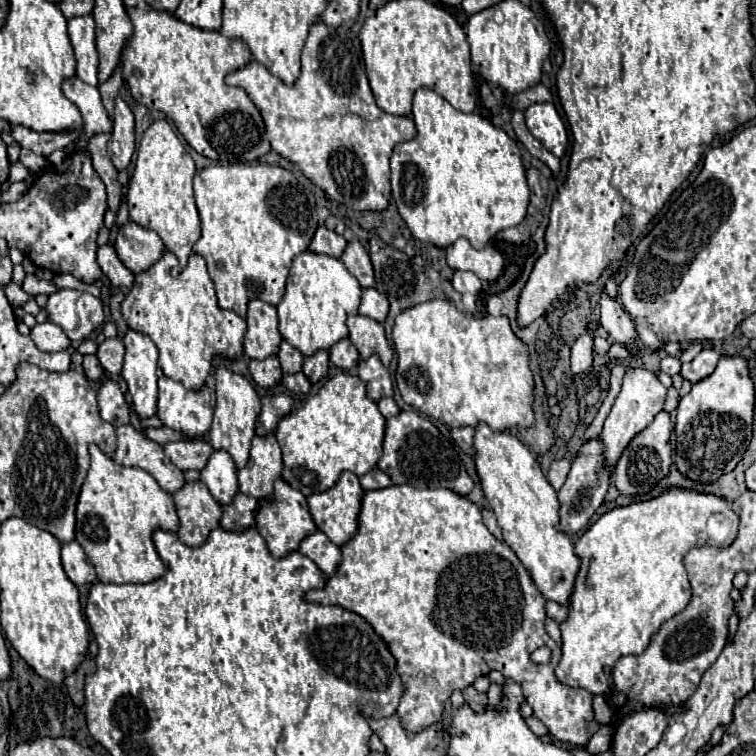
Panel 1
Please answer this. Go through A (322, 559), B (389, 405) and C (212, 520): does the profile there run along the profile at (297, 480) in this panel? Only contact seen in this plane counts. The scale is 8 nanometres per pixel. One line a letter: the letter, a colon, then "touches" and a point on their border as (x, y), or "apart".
A: apart
B: touches (379, 410)
C: apart

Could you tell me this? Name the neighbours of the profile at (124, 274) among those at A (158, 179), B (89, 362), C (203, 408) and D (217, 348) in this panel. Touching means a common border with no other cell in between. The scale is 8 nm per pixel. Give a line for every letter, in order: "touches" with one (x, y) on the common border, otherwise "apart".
A: apart
B: apart
C: apart
D: touches (132, 284)

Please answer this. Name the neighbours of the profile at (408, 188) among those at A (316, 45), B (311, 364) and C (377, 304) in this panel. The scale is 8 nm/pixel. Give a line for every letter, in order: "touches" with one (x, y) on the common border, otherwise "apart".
A: touches (392, 151)
B: apart
C: apart

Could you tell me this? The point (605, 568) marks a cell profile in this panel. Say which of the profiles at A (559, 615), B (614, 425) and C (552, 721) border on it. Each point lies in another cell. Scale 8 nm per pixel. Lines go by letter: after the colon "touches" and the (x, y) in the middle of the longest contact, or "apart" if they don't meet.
A: touches (567, 615)
B: apart
C: touches (563, 682)

